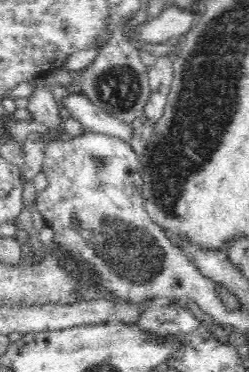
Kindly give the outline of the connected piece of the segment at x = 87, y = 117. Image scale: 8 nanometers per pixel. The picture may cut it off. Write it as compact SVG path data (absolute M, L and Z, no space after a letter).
M76 85L69 87L69 94L63 98L63 107L67 108L71 118L84 126L85 131L107 133L129 143L132 125L127 125L121 119L101 110Z

